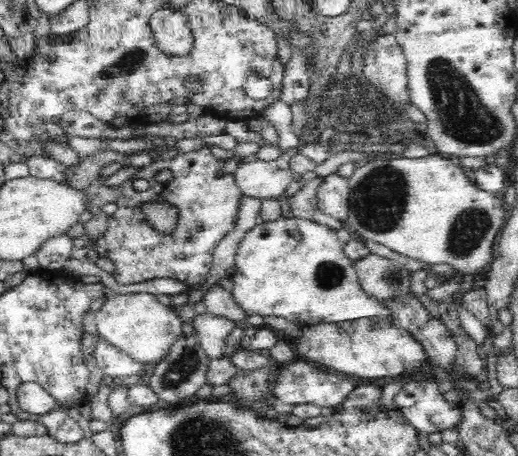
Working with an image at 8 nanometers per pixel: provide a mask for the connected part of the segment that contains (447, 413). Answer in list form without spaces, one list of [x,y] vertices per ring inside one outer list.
[[[412,380],[394,398],[405,418],[420,433],[457,427],[461,423],[465,402],[450,403],[434,380]]]

